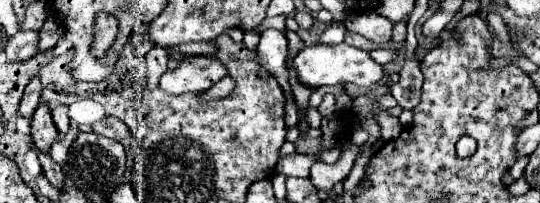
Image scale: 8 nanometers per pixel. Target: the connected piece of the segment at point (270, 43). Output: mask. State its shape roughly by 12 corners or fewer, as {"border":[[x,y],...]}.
{"border":[[273,28],[256,48],[260,66],[278,78],[284,92],[292,84],[286,68],[288,40]]}

